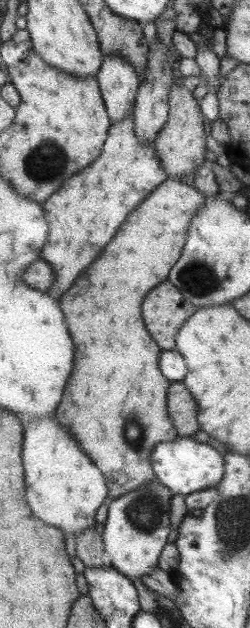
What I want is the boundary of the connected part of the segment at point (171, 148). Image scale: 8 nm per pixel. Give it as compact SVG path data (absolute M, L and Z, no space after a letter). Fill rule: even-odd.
M182 80L179 83L173 82L168 92L168 112L165 124L157 132L157 136L151 142L161 168L165 170L165 175L169 179L179 180L181 177L187 177L194 174L193 170L201 166L204 162L205 154L205 132L203 130L203 117L200 114L198 104L195 98L185 86Z

